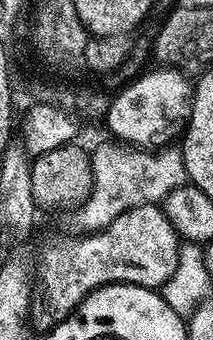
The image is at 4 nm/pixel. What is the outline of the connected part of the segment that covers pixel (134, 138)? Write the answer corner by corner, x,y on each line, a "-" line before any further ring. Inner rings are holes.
175,67
159,68
149,68
147,71
140,73
131,84
126,85
111,98
106,124
108,124
109,131
116,136
113,138
119,139
121,142
133,147
164,147
171,142
168,140
176,132
177,136
185,128
185,119
192,114
193,82
191,80
188,82
184,78
185,74

